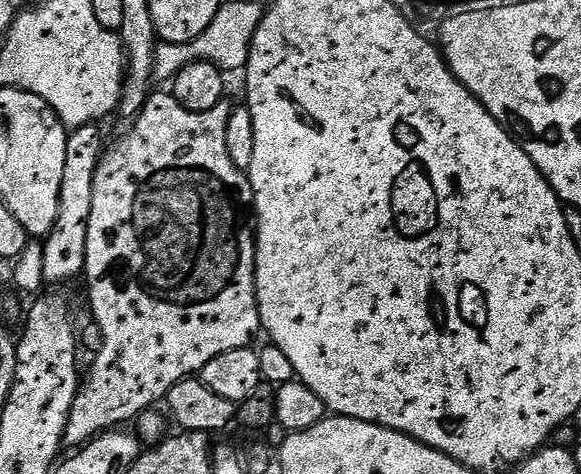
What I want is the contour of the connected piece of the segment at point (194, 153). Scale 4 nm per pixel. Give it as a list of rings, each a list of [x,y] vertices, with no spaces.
[[[169,91],[150,94],[146,100],[146,104],[140,110],[138,116],[133,118],[130,129],[115,142],[114,145],[107,147],[102,153],[102,160],[98,164],[98,169],[94,175],[94,185],[92,186],[92,214],[88,218],[88,242],[86,243],[86,271],[84,273],[84,281],[86,280],[86,292],[90,295],[90,312],[94,315],[94,320],[98,323],[98,332],[102,335],[102,345],[98,348],[98,357],[94,360],[94,365],[90,368],[90,373],[85,373],[84,379],[81,381],[76,398],[72,402],[72,410],[68,414],[68,426],[66,427],[65,447],[70,450],[77,450],[90,443],[91,440],[99,437],[104,432],[117,429],[119,426],[126,426],[129,422],[137,421],[143,412],[149,412],[155,406],[161,405],[166,399],[168,390],[172,390],[172,386],[176,386],[176,382],[188,380],[197,377],[201,373],[204,366],[208,366],[208,362],[212,362],[212,358],[220,358],[220,354],[228,354],[228,350],[236,350],[237,348],[249,348],[255,342],[254,339],[260,336],[262,332],[262,323],[260,322],[260,310],[258,309],[258,299],[256,298],[256,278],[254,277],[254,250],[256,247],[256,220],[252,215],[254,212],[254,191],[250,185],[250,177],[245,172],[241,172],[232,162],[232,158],[228,158],[228,118],[230,117],[232,108],[229,103],[223,102],[212,106],[212,110],[204,110],[203,112],[193,112],[182,105],[177,98]]]

